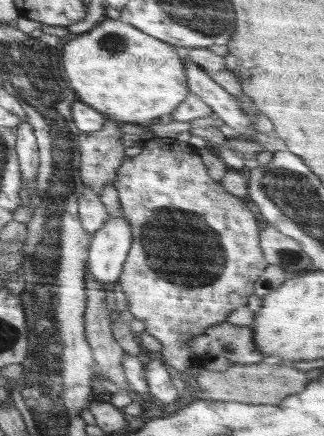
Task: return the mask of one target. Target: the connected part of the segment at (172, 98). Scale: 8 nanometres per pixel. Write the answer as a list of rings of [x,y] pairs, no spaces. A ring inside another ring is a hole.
[[[105,18],[85,34],[70,40],[61,53],[61,66],[79,102],[86,103],[107,118],[120,123],[144,126],[157,122],[160,117],[170,115],[190,94],[177,48],[145,34],[120,18]]]

